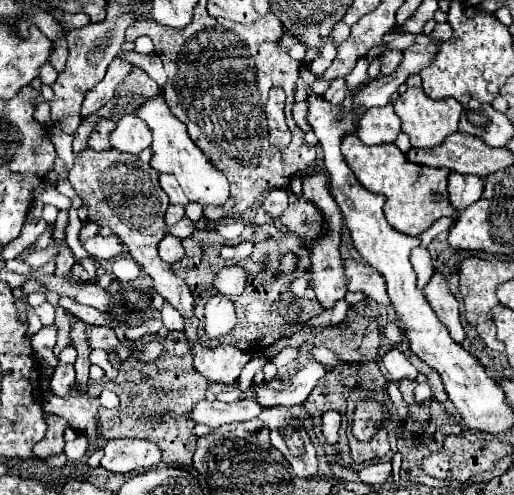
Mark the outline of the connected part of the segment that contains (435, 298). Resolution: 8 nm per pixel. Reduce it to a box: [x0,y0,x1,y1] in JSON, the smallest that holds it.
[425,272,465,344]

